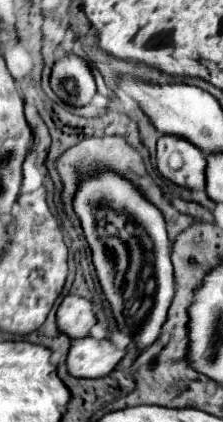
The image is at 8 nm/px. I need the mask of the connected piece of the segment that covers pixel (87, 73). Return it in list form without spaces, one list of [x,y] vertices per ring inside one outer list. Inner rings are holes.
[[[75,54],[63,56],[55,62],[51,72],[53,92],[69,106],[87,106],[97,94],[91,64]]]

